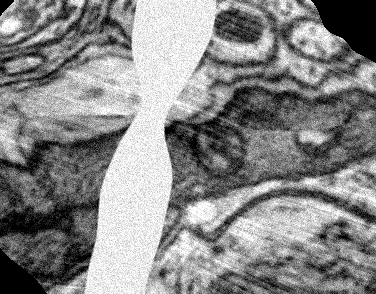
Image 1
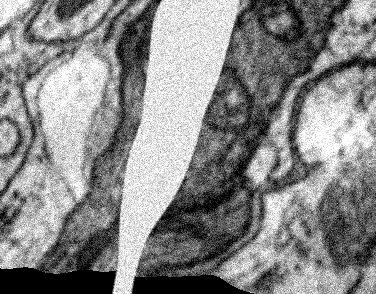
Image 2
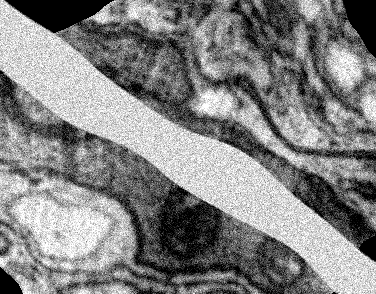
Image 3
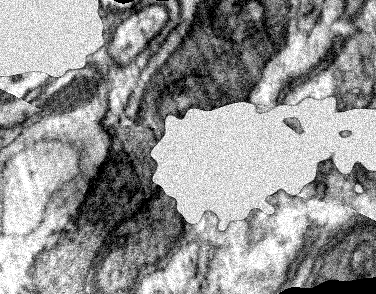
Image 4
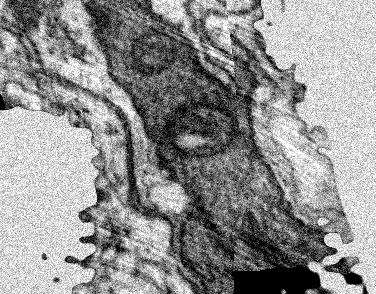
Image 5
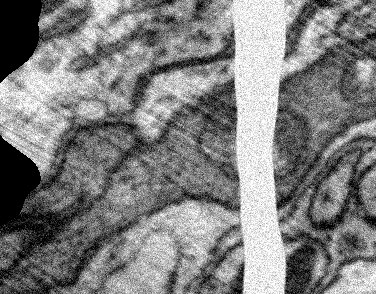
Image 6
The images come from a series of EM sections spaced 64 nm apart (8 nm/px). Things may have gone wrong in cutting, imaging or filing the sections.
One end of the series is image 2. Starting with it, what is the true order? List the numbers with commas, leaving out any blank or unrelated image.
2, 1, 5, 3, 4, 6

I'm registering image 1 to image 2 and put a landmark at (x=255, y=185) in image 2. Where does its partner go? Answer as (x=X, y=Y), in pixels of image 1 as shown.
(x=186, y=222)

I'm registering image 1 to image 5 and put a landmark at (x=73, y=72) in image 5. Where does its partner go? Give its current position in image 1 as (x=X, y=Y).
(x=361, y=196)

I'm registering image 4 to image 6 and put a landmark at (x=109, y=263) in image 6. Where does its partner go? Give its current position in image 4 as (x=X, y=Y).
(x=41, y=218)

